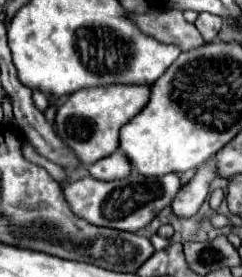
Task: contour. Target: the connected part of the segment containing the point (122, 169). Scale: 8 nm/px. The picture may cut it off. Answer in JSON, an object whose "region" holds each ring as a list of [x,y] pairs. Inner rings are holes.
{"region":[[[118,149],[116,153],[96,161],[94,165],[88,167],[90,175],[96,177],[96,179],[102,179],[102,181],[114,181],[114,179],[124,179],[126,175],[130,175],[132,171],[132,165],[128,161],[128,157]]]}

